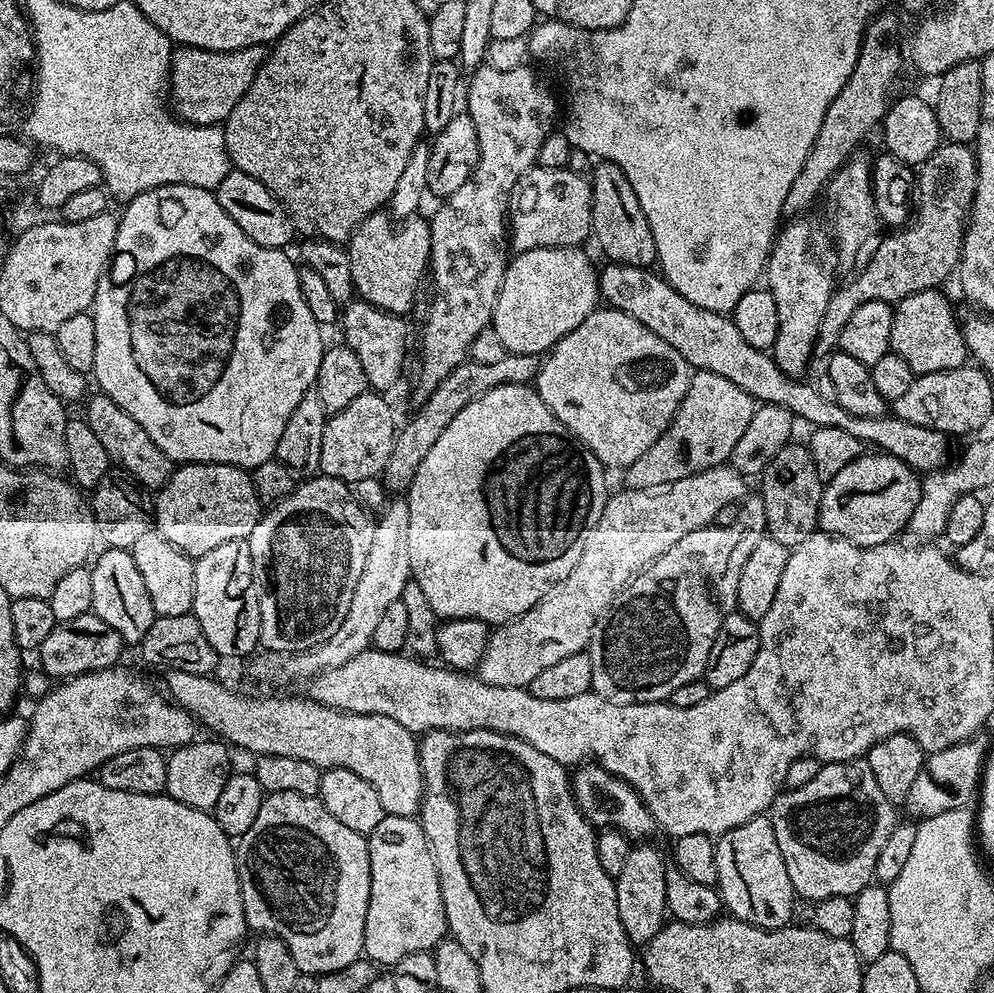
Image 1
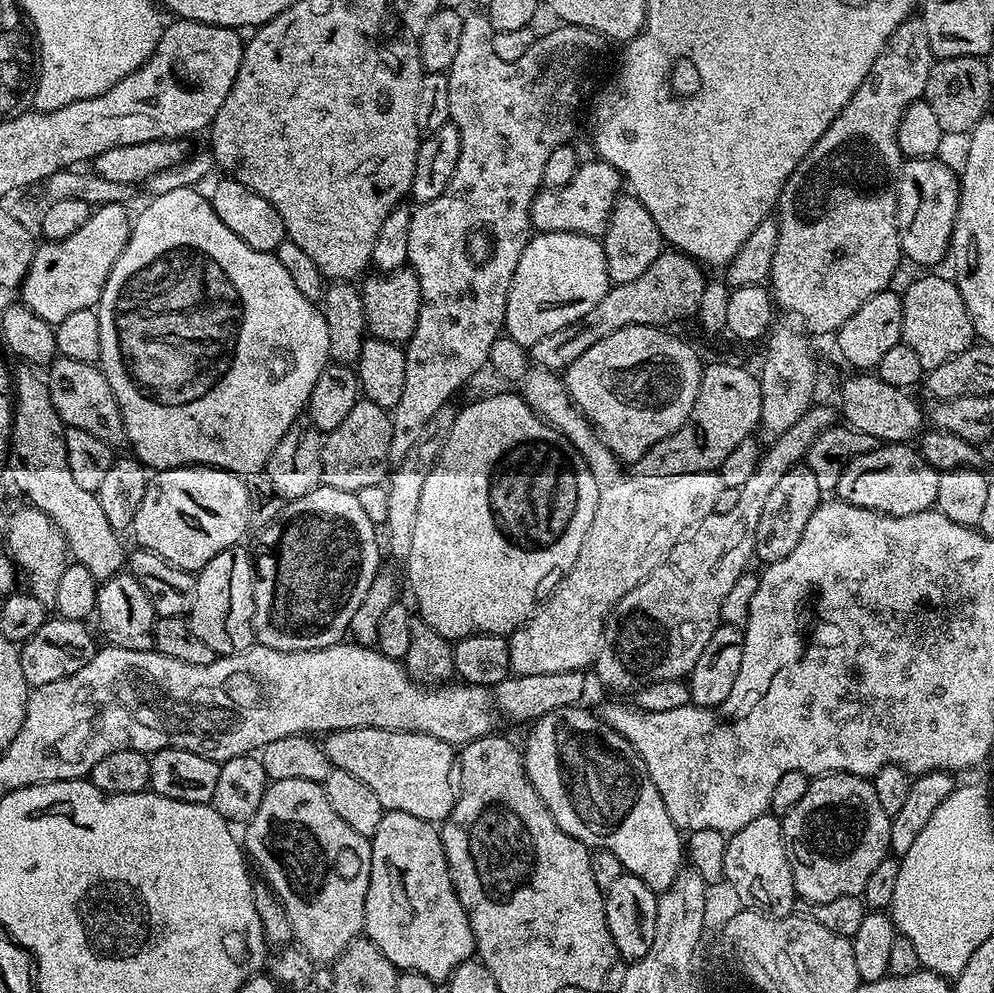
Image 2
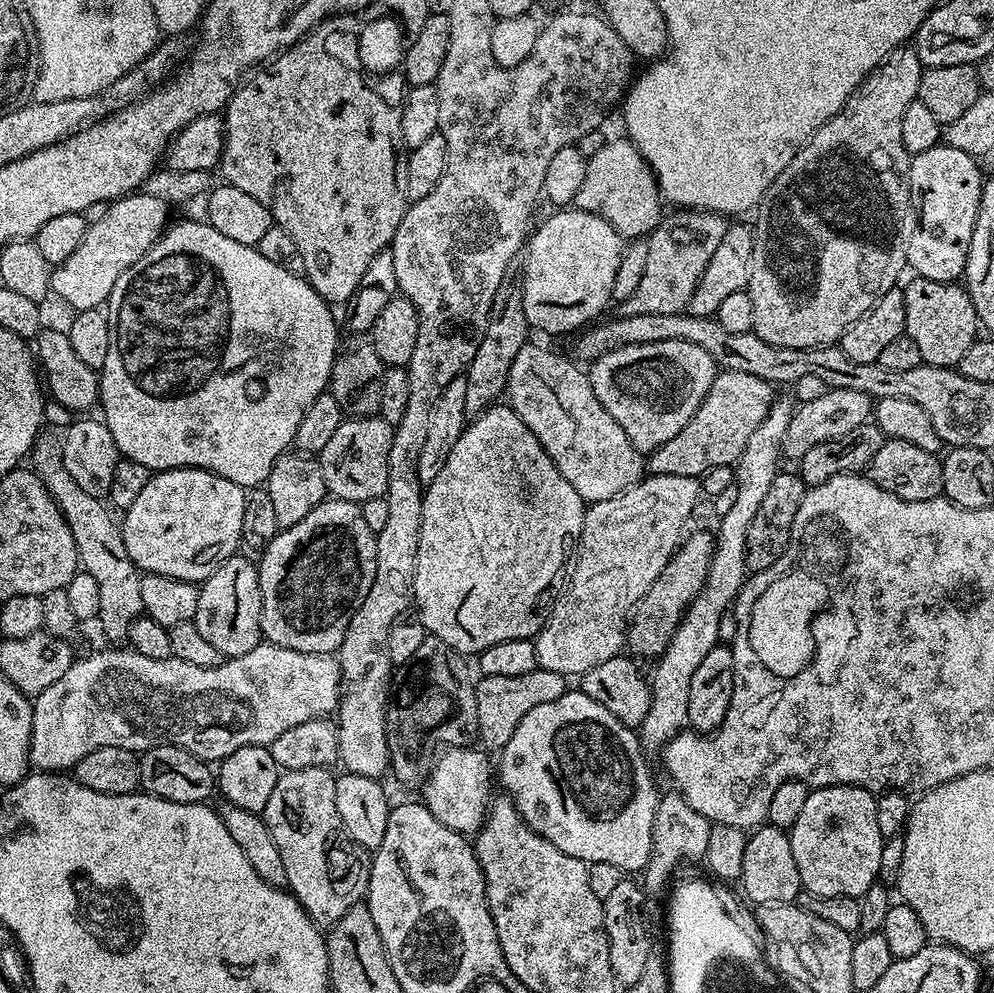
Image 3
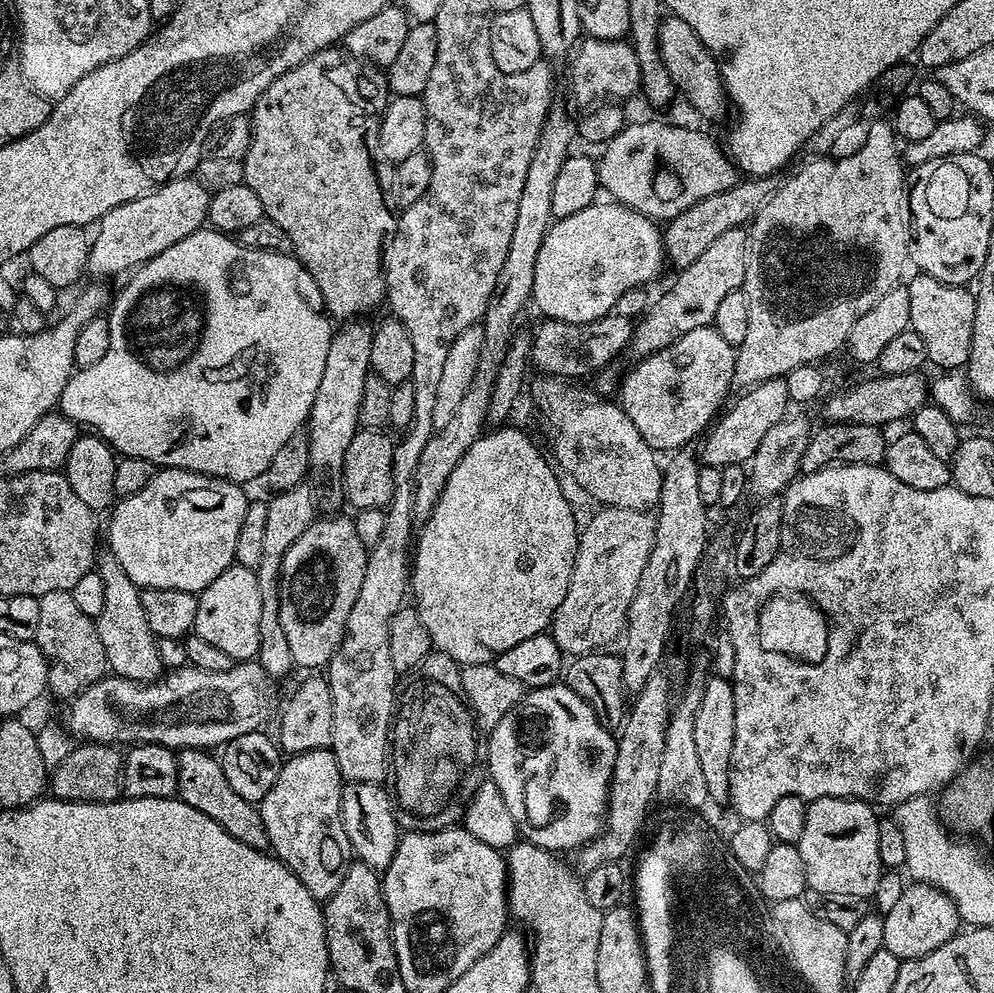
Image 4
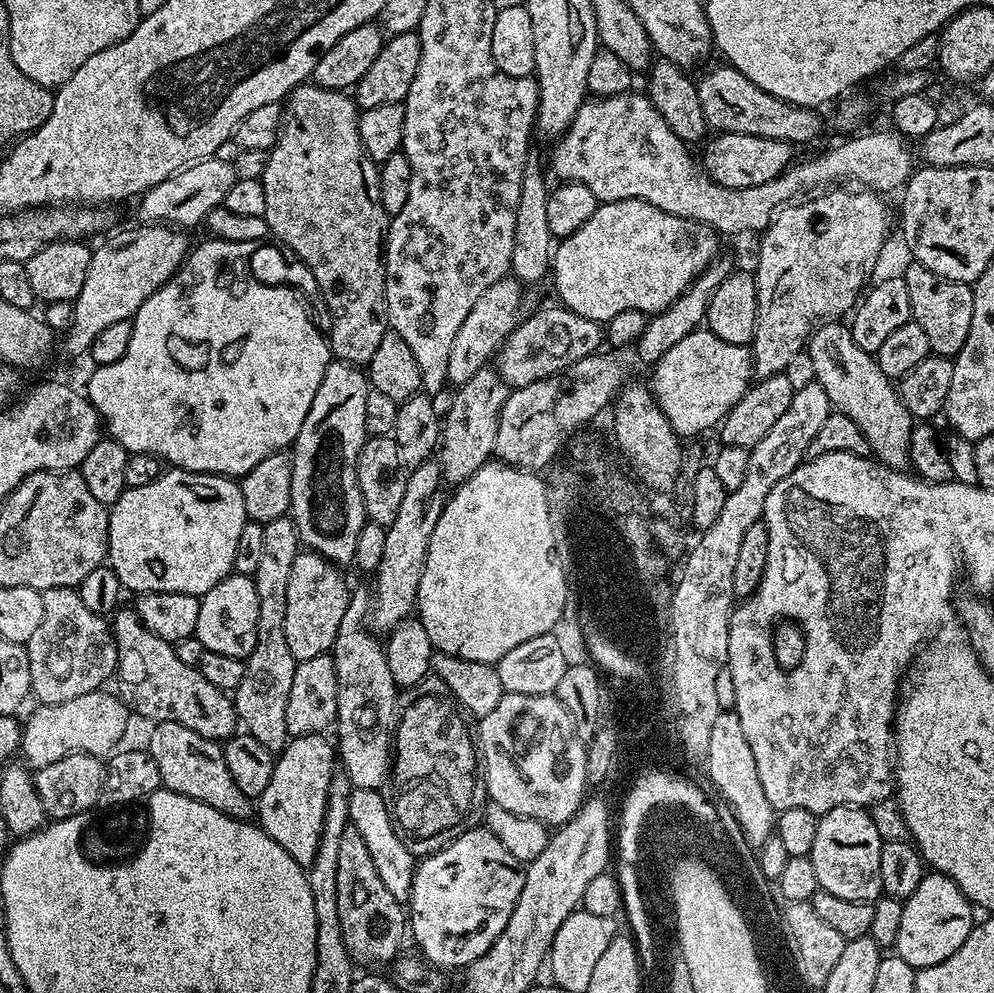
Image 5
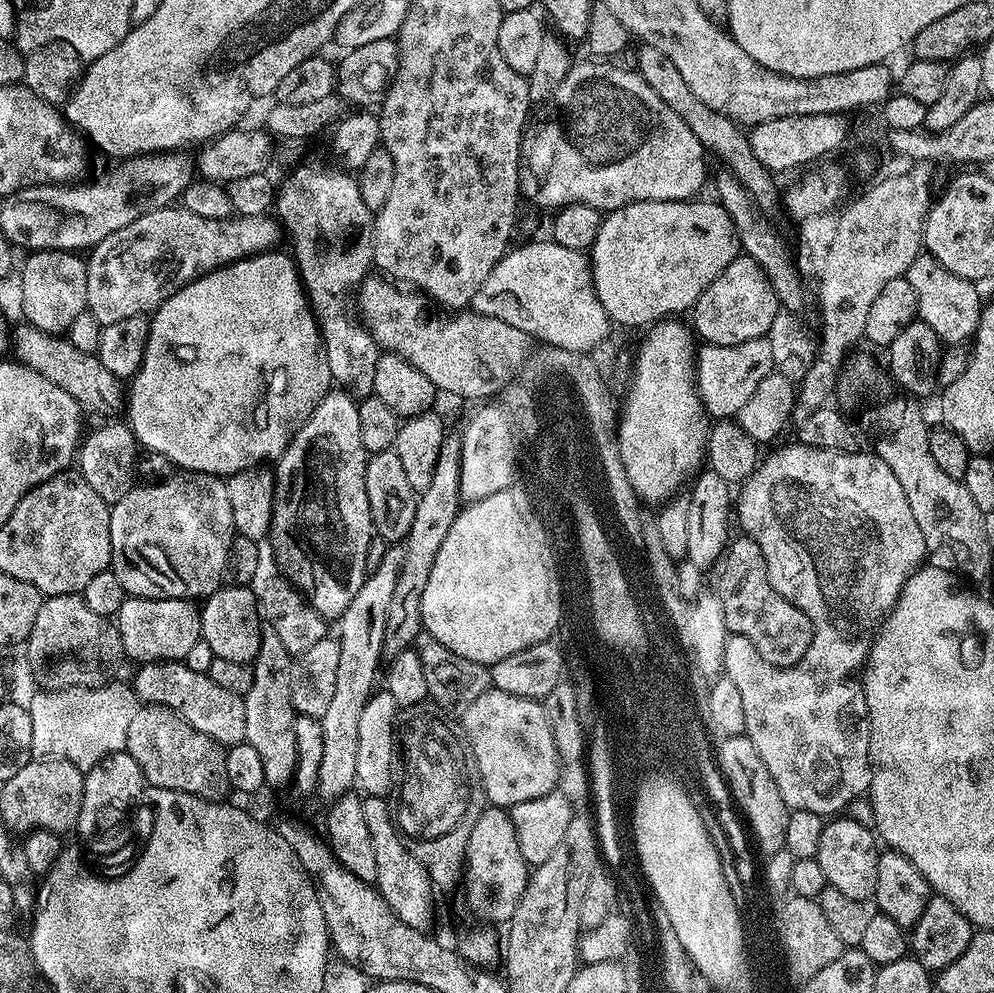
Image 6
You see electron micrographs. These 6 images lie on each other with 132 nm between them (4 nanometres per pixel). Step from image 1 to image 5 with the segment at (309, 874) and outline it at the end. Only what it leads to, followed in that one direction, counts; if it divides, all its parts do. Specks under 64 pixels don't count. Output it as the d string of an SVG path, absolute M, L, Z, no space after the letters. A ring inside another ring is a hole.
M327 735L293 736L276 756L274 774L258 798L259 827L301 866L312 864L318 854L330 782L337 772L338 752Z

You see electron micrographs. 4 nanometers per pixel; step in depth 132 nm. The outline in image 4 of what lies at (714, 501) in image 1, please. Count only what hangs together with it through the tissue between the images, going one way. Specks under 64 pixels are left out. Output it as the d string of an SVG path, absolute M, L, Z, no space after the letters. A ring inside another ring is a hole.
M607 506L599 510L579 533L570 586L550 625L550 635L561 653L569 652L572 658L607 649L621 639L631 599L655 542L656 516L651 511Z

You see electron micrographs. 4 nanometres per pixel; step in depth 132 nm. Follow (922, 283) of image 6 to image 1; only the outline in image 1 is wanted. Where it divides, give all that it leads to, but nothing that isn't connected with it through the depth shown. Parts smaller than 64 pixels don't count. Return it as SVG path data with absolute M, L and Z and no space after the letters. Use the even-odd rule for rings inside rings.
M931 288L910 294L895 301L892 310L894 326L890 326L891 351L896 352L898 358L903 358L917 376L960 368L970 356L961 321L958 316L956 320L951 302L942 293L940 288Z

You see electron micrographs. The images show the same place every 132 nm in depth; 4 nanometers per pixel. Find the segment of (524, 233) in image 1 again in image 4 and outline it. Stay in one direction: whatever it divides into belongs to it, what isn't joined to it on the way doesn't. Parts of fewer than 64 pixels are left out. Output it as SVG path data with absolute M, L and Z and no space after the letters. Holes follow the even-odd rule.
M660 120L641 124L625 123L624 129L607 144L598 156L596 177L599 187L609 192L615 203L632 208L657 222L667 222L710 194L732 188L738 172L727 151L696 128L679 128Z

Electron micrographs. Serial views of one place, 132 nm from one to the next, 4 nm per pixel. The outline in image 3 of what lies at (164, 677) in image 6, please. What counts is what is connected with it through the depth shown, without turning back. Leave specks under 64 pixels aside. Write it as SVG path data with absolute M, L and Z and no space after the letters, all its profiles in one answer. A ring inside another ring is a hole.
M47 434L41 435L32 445L30 467L59 506L61 514L70 526L70 534L74 534L74 546L78 546L80 568L86 574L90 574L90 578L94 578L94 583L98 586L98 625L100 624L101 630L112 639L109 641L120 642L127 637L128 627L144 610L140 581L142 573L130 558L130 554L126 554L124 533L117 517L115 520L111 516L113 513L103 499L86 494L86 490L82 490L78 487L78 482L70 478L60 446L61 441L57 437L55 440Z

